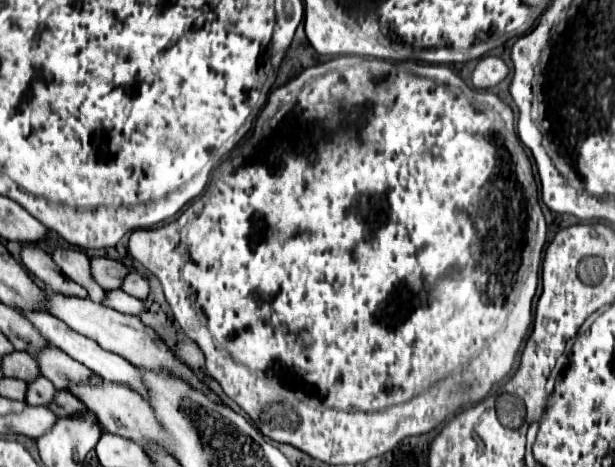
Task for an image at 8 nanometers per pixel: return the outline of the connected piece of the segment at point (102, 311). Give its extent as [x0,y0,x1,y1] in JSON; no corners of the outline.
[44,289,204,387]

